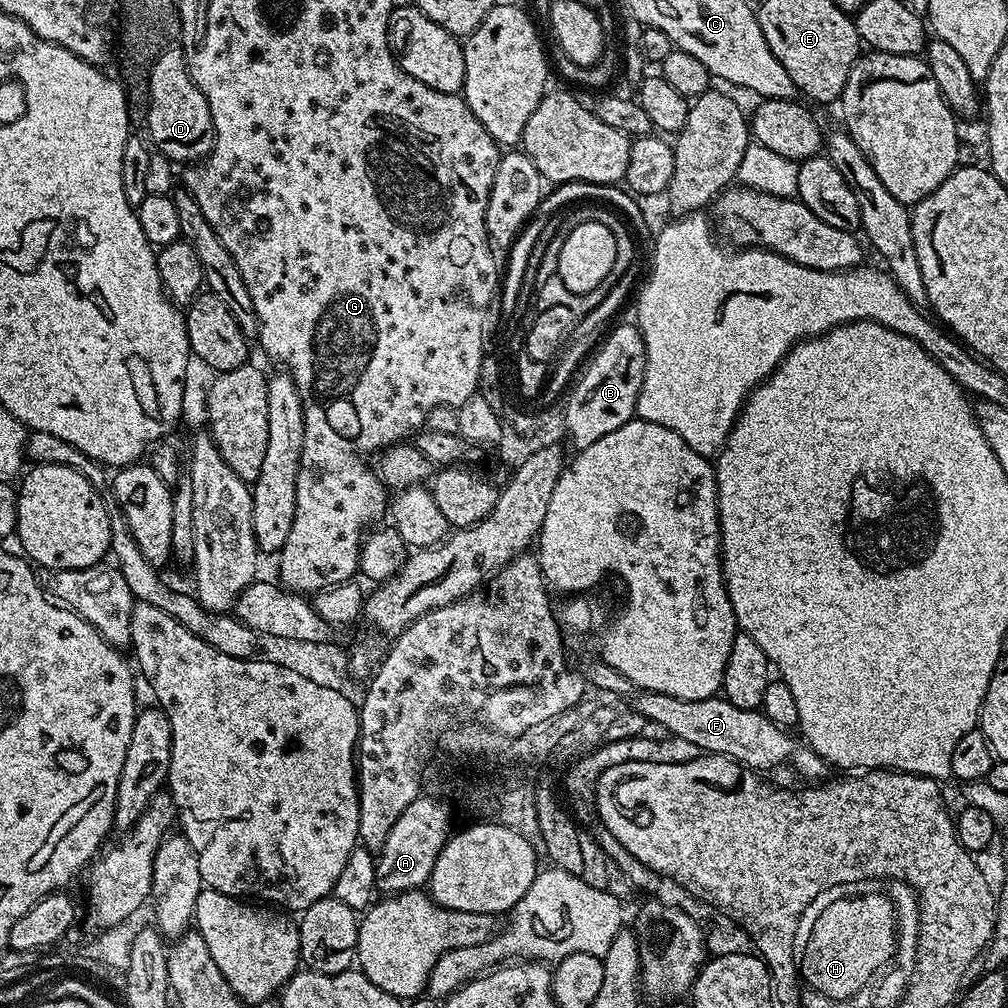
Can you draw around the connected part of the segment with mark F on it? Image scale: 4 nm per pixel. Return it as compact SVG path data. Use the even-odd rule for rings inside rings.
M643 690L635 693L635 700L634 709L638 715L644 717L645 721L652 723L653 720L660 727L657 729L663 730L667 735L687 738L689 742L694 742L694 746L700 748L701 753L728 756L732 760L737 760L739 764L746 764L748 767L757 770L765 770L764 768L775 770L780 765L787 765L790 762L805 781L812 780L811 782L820 782L829 775L827 772L830 771L830 765L827 760L822 759L813 748L801 746L798 740L798 745L796 745L796 740L792 737L793 733L778 727L774 722L770 722L770 718L766 718L763 711L739 708L723 698L683 700L682 698L674 698L670 694L645 692Z

